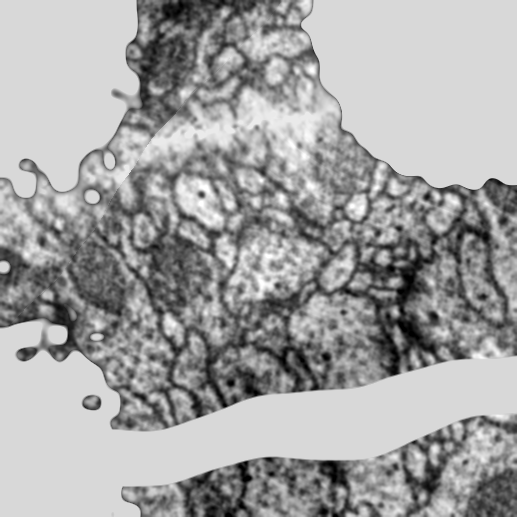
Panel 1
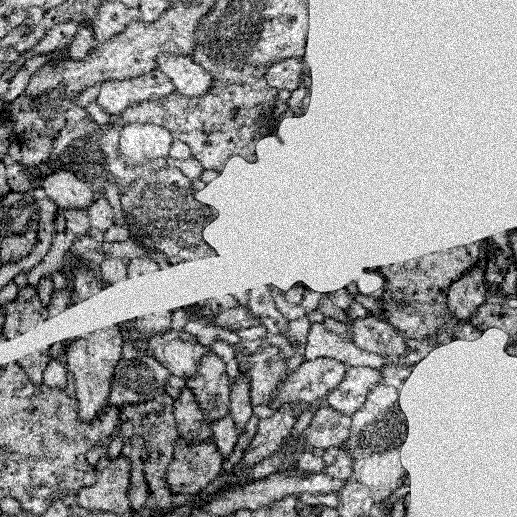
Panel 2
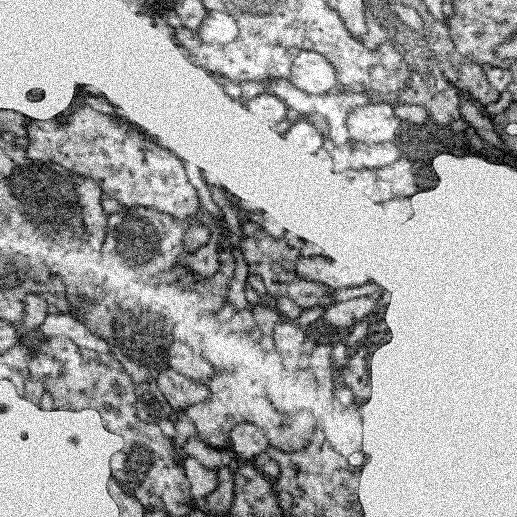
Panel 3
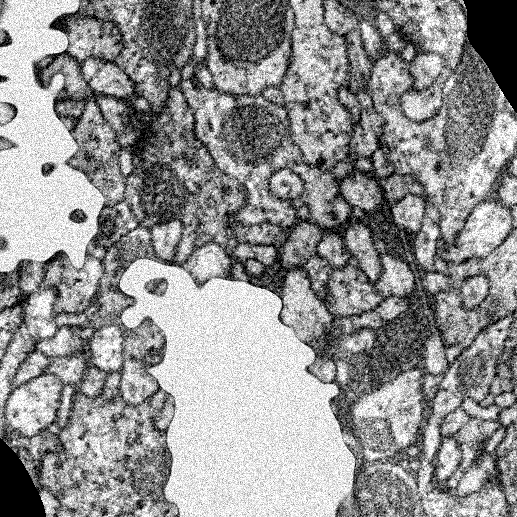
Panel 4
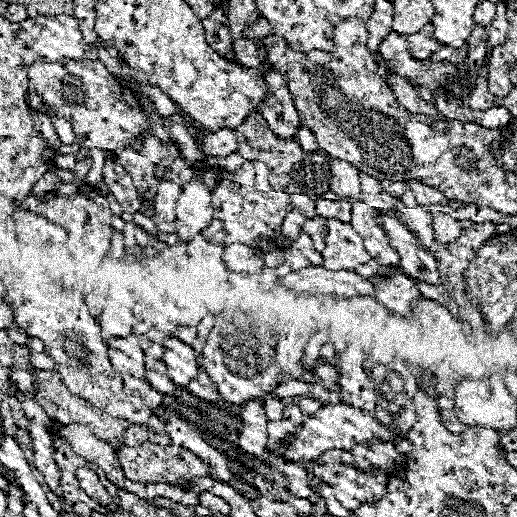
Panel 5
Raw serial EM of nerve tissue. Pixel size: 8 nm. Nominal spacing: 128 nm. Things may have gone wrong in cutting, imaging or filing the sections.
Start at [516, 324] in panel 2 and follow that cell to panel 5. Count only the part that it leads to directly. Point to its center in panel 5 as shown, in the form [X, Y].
[262, 27]

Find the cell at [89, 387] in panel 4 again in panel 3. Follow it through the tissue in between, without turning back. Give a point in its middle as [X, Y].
[267, 466]

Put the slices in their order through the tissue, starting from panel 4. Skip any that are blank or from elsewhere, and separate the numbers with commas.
4, 3, 1, 5, 2

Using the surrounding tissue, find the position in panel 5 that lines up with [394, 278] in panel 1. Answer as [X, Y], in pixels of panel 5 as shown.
[131, 235]

